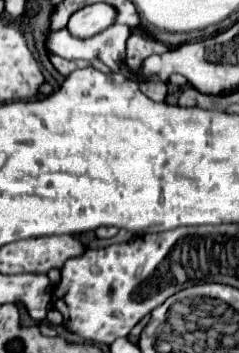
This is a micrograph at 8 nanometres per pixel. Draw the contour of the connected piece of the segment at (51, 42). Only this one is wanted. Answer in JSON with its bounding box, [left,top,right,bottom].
[44,23,130,67]

